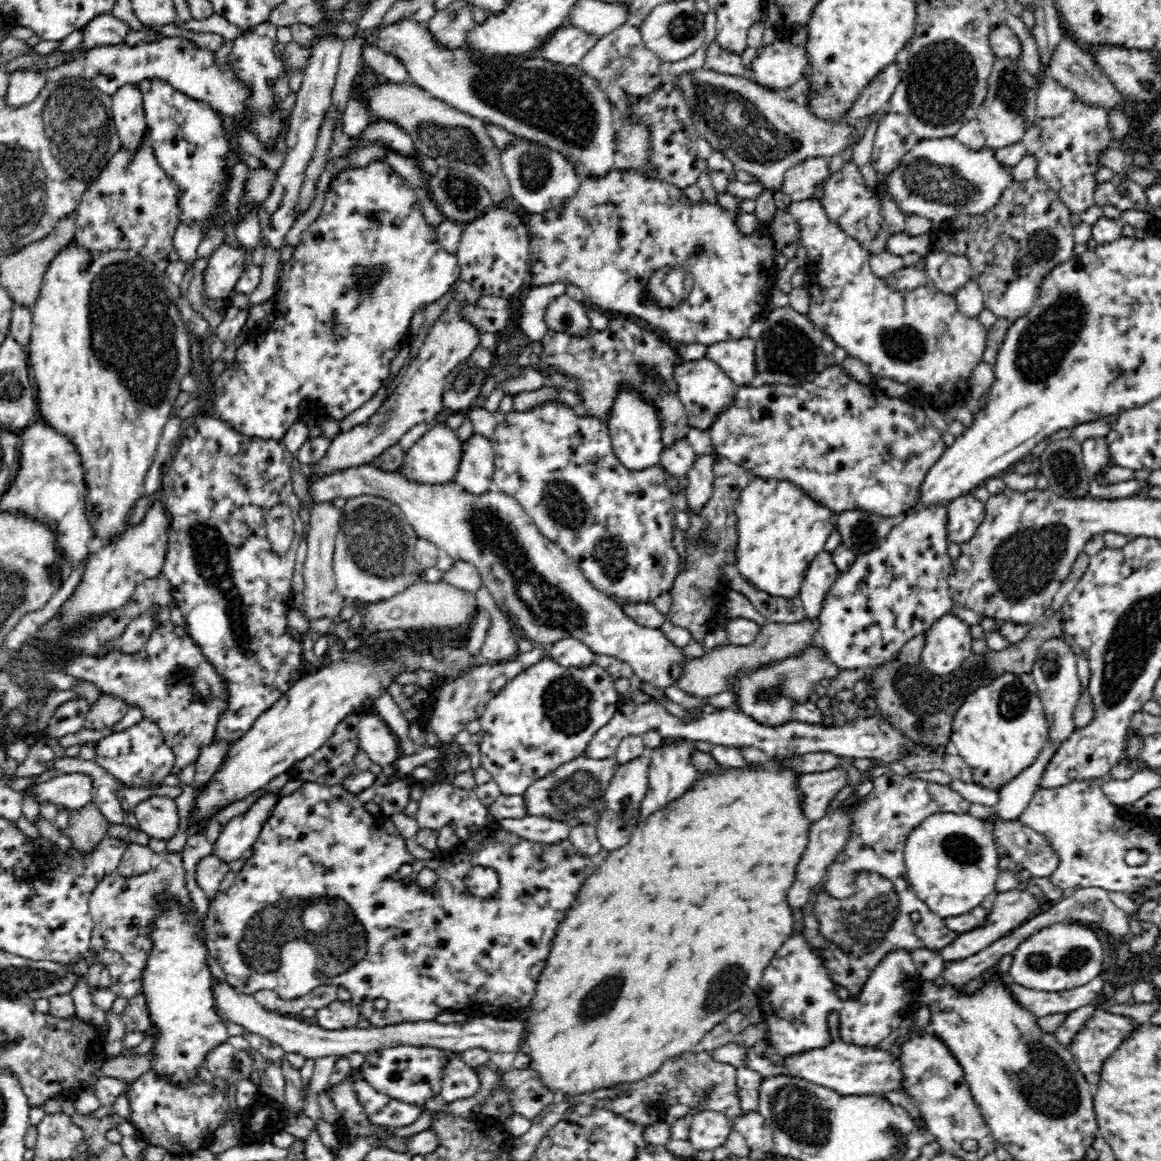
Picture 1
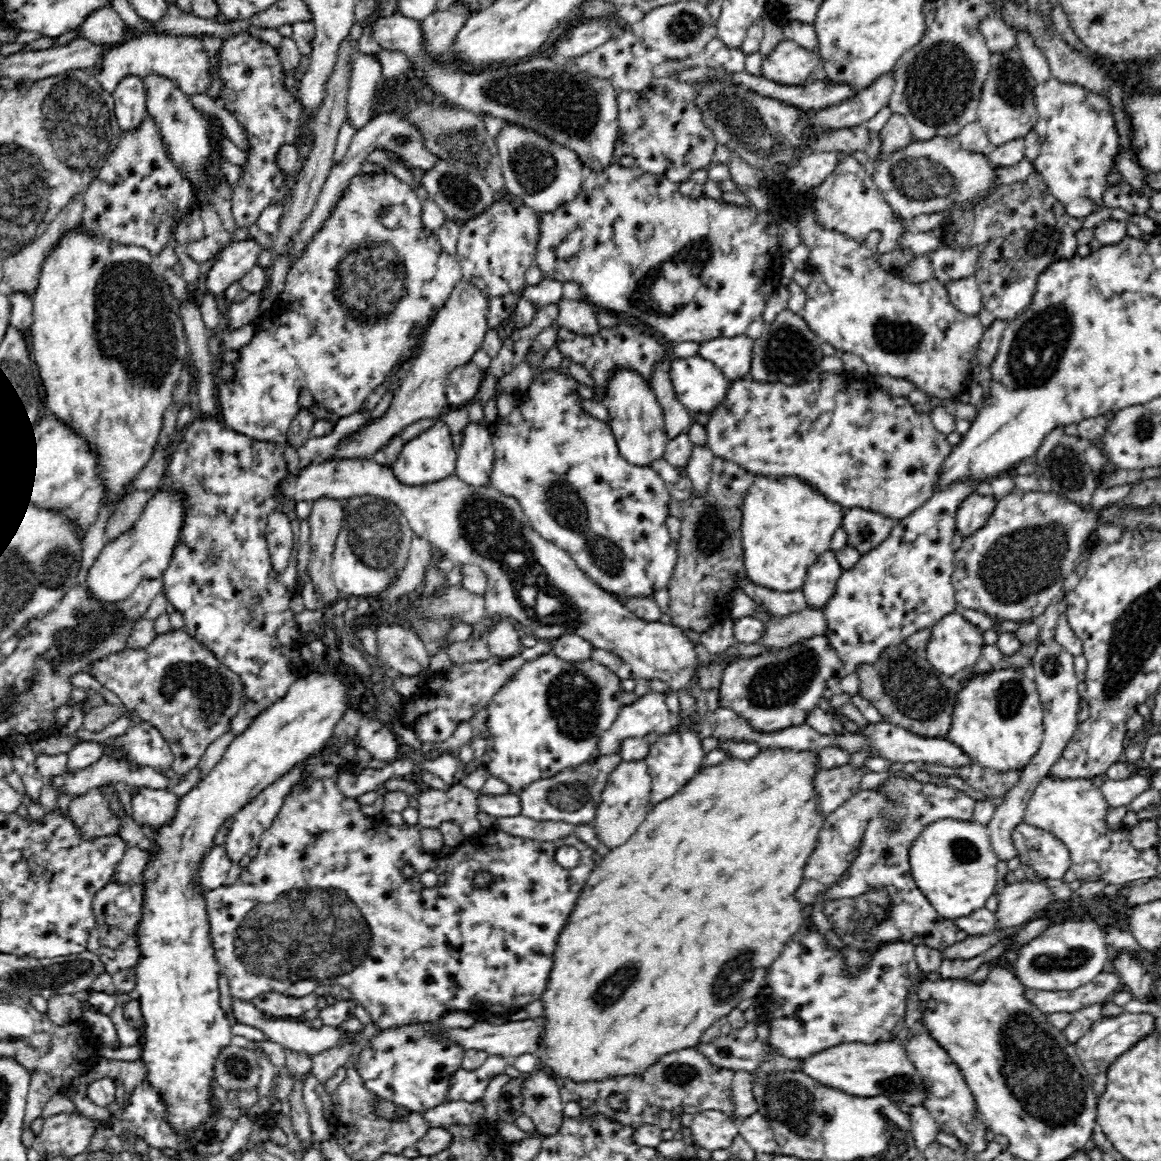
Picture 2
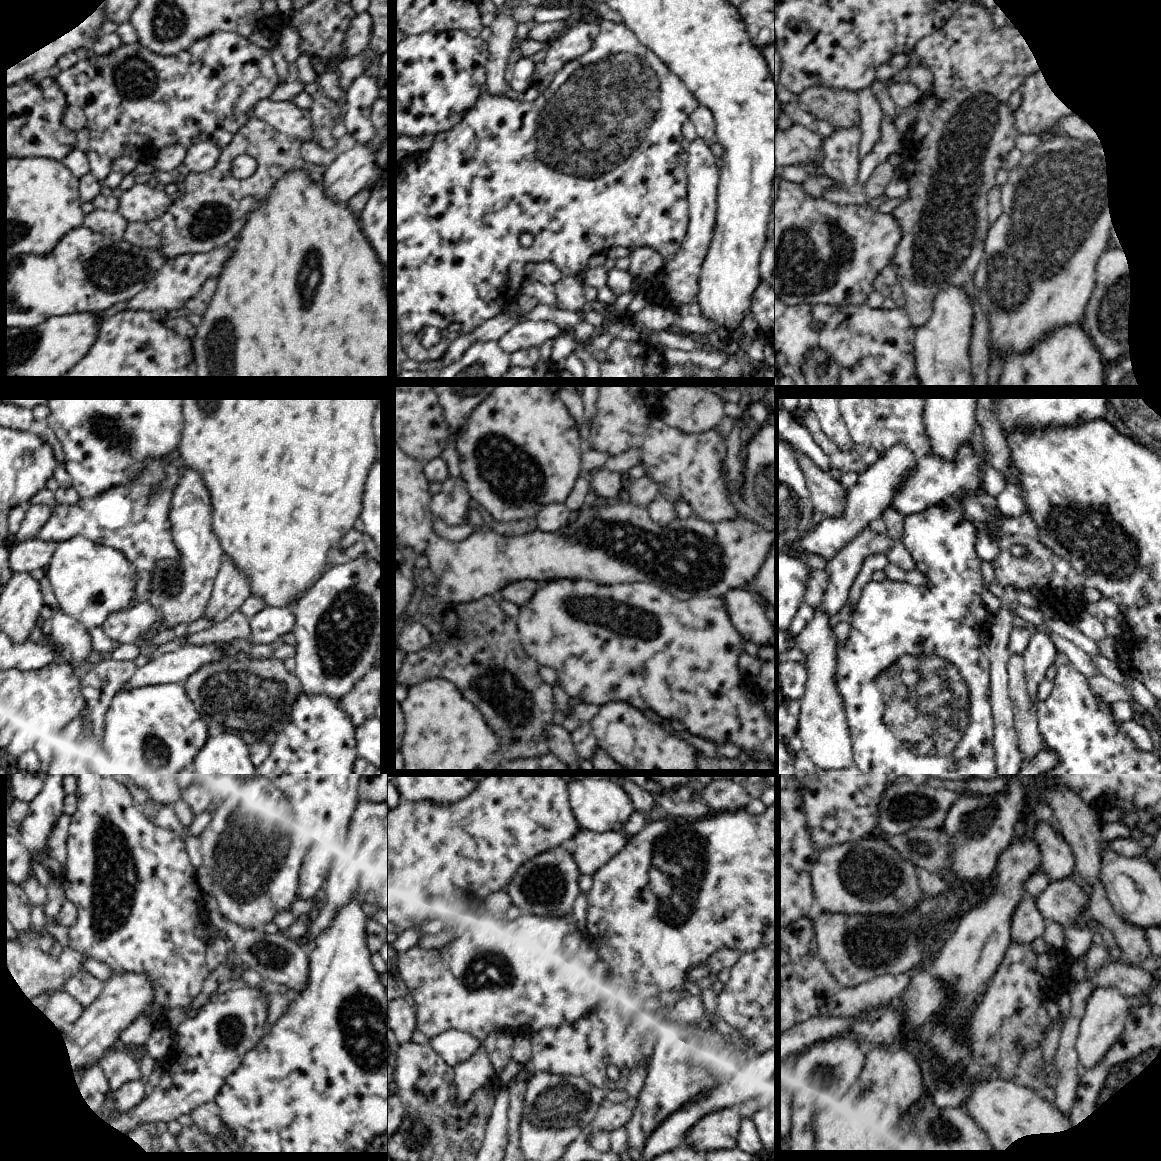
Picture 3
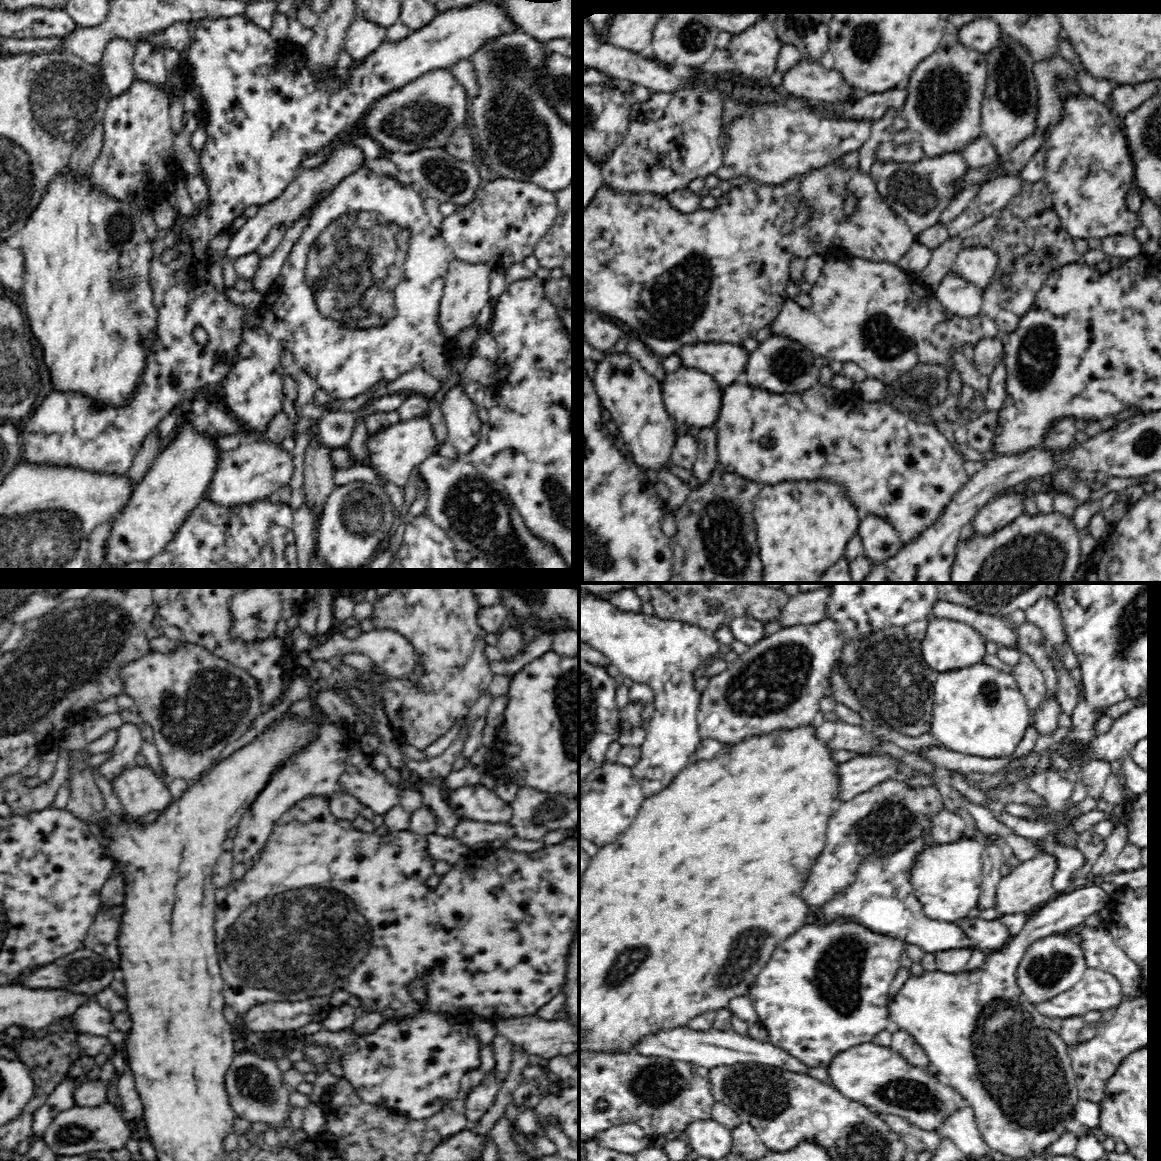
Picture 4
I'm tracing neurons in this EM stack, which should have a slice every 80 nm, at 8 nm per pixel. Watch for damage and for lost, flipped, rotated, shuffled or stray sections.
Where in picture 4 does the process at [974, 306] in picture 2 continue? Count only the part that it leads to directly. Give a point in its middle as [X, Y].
[962, 298]

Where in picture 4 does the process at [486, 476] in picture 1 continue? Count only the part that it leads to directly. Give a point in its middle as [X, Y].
[464, 425]

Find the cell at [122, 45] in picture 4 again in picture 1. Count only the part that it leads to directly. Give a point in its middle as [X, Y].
[128, 114]

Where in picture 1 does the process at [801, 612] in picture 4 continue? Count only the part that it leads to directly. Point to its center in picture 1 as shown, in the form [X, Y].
[721, 666]

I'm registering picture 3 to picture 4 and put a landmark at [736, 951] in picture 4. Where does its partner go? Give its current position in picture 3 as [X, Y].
[226, 371]

